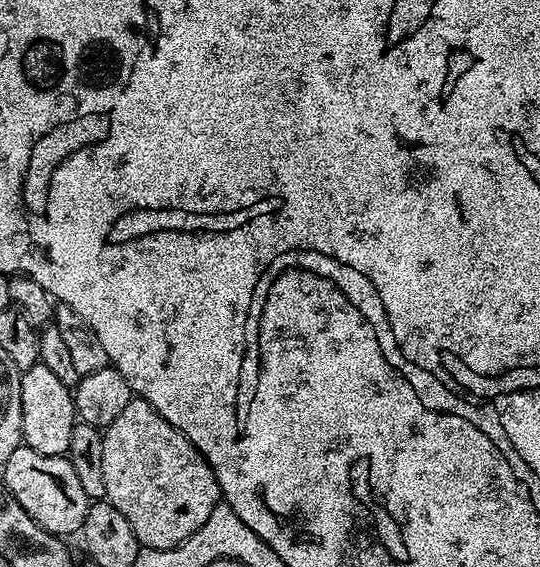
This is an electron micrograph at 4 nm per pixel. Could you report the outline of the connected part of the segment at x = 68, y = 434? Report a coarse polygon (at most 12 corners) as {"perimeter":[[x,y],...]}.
{"perimeter":[[41,363],[22,373],[22,439],[40,455],[68,451],[71,386]]}

